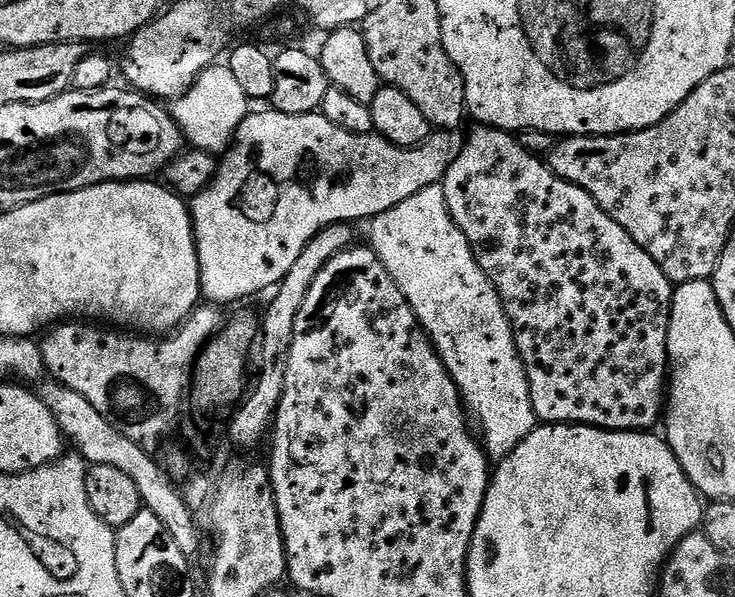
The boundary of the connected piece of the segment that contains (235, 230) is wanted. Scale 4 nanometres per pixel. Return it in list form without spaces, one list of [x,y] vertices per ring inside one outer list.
[[[275,110],[268,112],[253,111],[244,121],[242,126],[236,131],[236,138],[232,142],[232,147],[223,153],[218,164],[216,177],[199,194],[191,197],[190,211],[192,213],[192,233],[196,236],[196,253],[198,254],[198,266],[200,267],[200,290],[205,301],[216,306],[232,304],[235,300],[244,300],[247,296],[252,296],[255,292],[264,292],[275,289],[276,285],[294,266],[298,254],[306,250],[308,243],[318,235],[321,230],[331,224],[346,224],[357,222],[356,220],[371,221],[372,217],[398,206],[398,202],[406,202],[406,198],[414,198],[422,190],[430,186],[440,184],[444,175],[448,173],[448,167],[458,158],[461,145],[457,144],[435,144],[435,139],[423,140],[418,146],[413,148],[403,148],[397,144],[391,144],[385,136],[373,134],[372,132],[351,132],[334,122],[330,118],[321,116],[319,111],[307,112],[306,114],[282,114]]]

